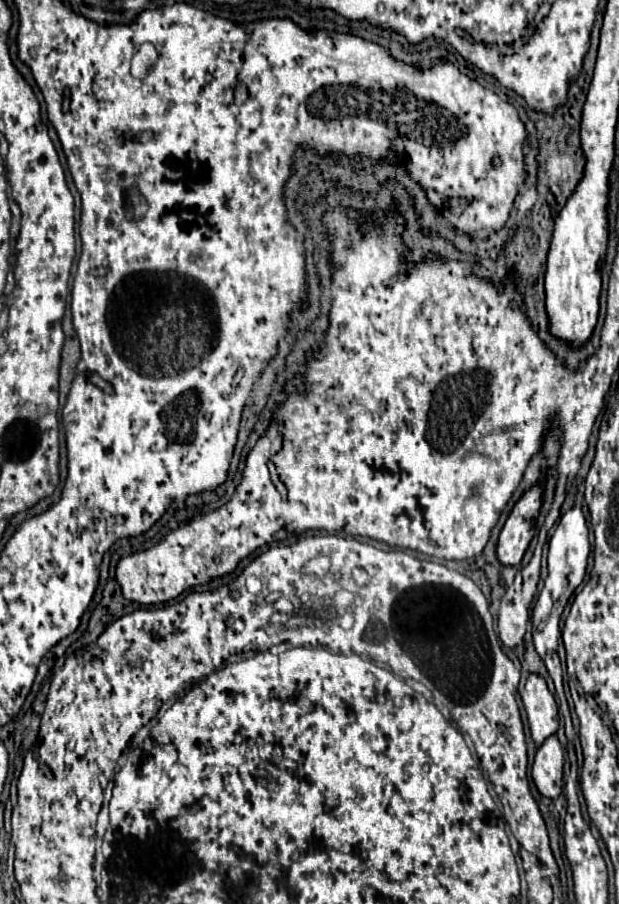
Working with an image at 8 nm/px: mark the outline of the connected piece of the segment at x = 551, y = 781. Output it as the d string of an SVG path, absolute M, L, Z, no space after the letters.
M557 735L545 739L533 761L533 781L541 795L555 799L563 789L563 747Z

